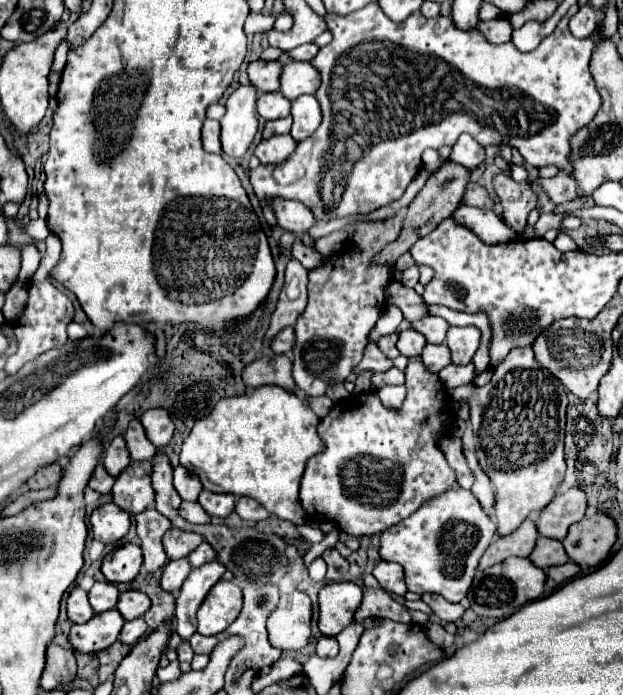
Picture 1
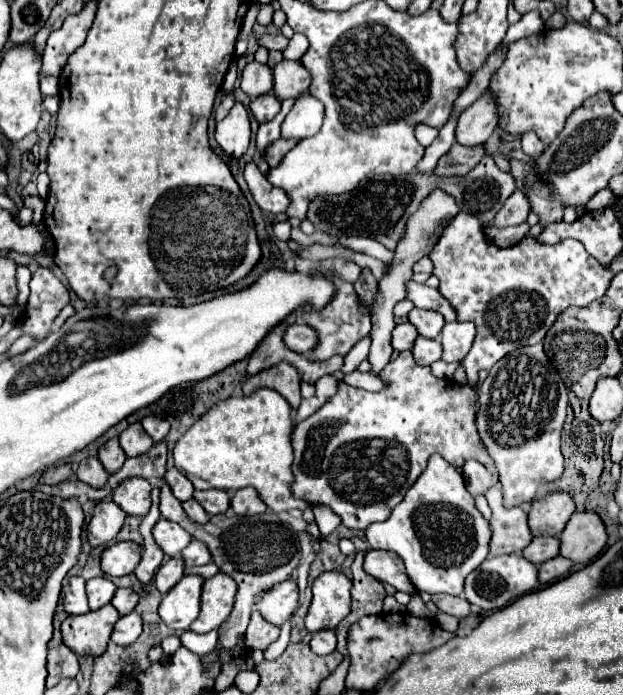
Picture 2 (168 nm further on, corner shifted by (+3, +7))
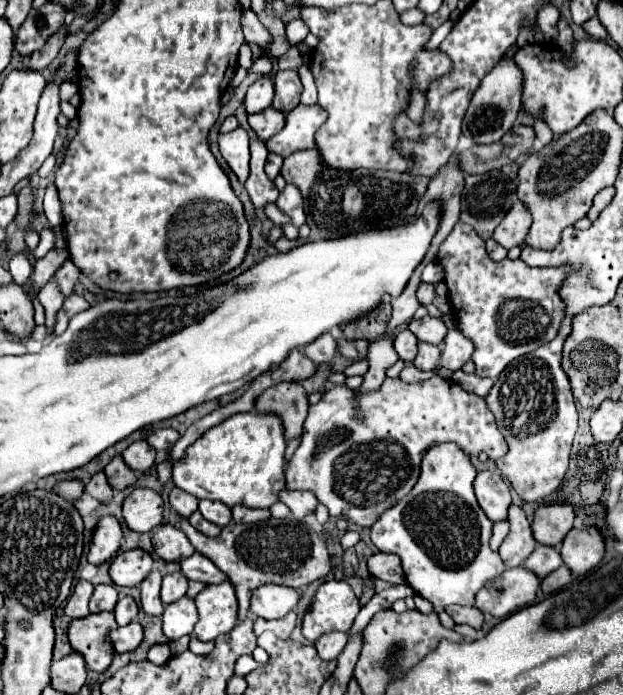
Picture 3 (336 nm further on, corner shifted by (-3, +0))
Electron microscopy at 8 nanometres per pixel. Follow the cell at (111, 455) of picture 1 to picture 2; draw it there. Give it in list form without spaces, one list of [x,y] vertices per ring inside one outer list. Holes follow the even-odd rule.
[[[110,439],[108,443],[104,443],[104,445],[100,447],[98,459],[100,459],[100,463],[104,465],[104,469],[106,469],[108,473],[116,473],[116,471],[124,465],[126,455],[124,455],[118,439]]]

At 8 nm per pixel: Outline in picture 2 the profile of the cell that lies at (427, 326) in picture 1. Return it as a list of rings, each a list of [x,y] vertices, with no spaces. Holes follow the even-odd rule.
[[[412,309],[408,313],[408,319],[410,323],[418,329],[418,333],[422,337],[428,337],[428,339],[436,339],[444,327],[444,317],[436,311],[426,311],[426,309]]]

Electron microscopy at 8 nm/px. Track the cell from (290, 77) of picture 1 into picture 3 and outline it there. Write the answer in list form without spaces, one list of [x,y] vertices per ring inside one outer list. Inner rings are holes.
[[[284,70],[274,76],[274,86],[276,86],[276,96],[272,106],[288,114],[292,108],[298,106],[300,94],[302,94],[302,82],[296,70]]]

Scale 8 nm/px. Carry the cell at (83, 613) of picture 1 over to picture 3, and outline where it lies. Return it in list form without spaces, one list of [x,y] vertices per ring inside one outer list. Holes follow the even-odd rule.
[[[78,580],[78,584],[74,586],[72,594],[66,600],[66,606],[64,606],[66,616],[70,616],[70,618],[84,618],[84,616],[88,616],[90,614],[88,600],[92,596],[92,590],[94,590],[94,586],[90,582]]]

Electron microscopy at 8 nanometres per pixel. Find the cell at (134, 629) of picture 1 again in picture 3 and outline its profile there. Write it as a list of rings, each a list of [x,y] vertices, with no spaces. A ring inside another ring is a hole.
[[[130,622],[126,626],[116,628],[112,634],[112,646],[118,654],[122,652],[132,652],[138,648],[138,644],[142,642],[142,626],[138,622]]]

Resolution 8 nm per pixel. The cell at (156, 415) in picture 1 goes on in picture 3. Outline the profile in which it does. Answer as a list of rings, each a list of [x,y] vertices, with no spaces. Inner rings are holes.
[[[162,428],[162,430],[156,430],[156,432],[152,432],[152,434],[148,436],[148,444],[150,444],[152,448],[156,448],[160,456],[164,456],[164,452],[166,452],[174,442],[176,442],[176,430],[172,430],[172,428]]]

